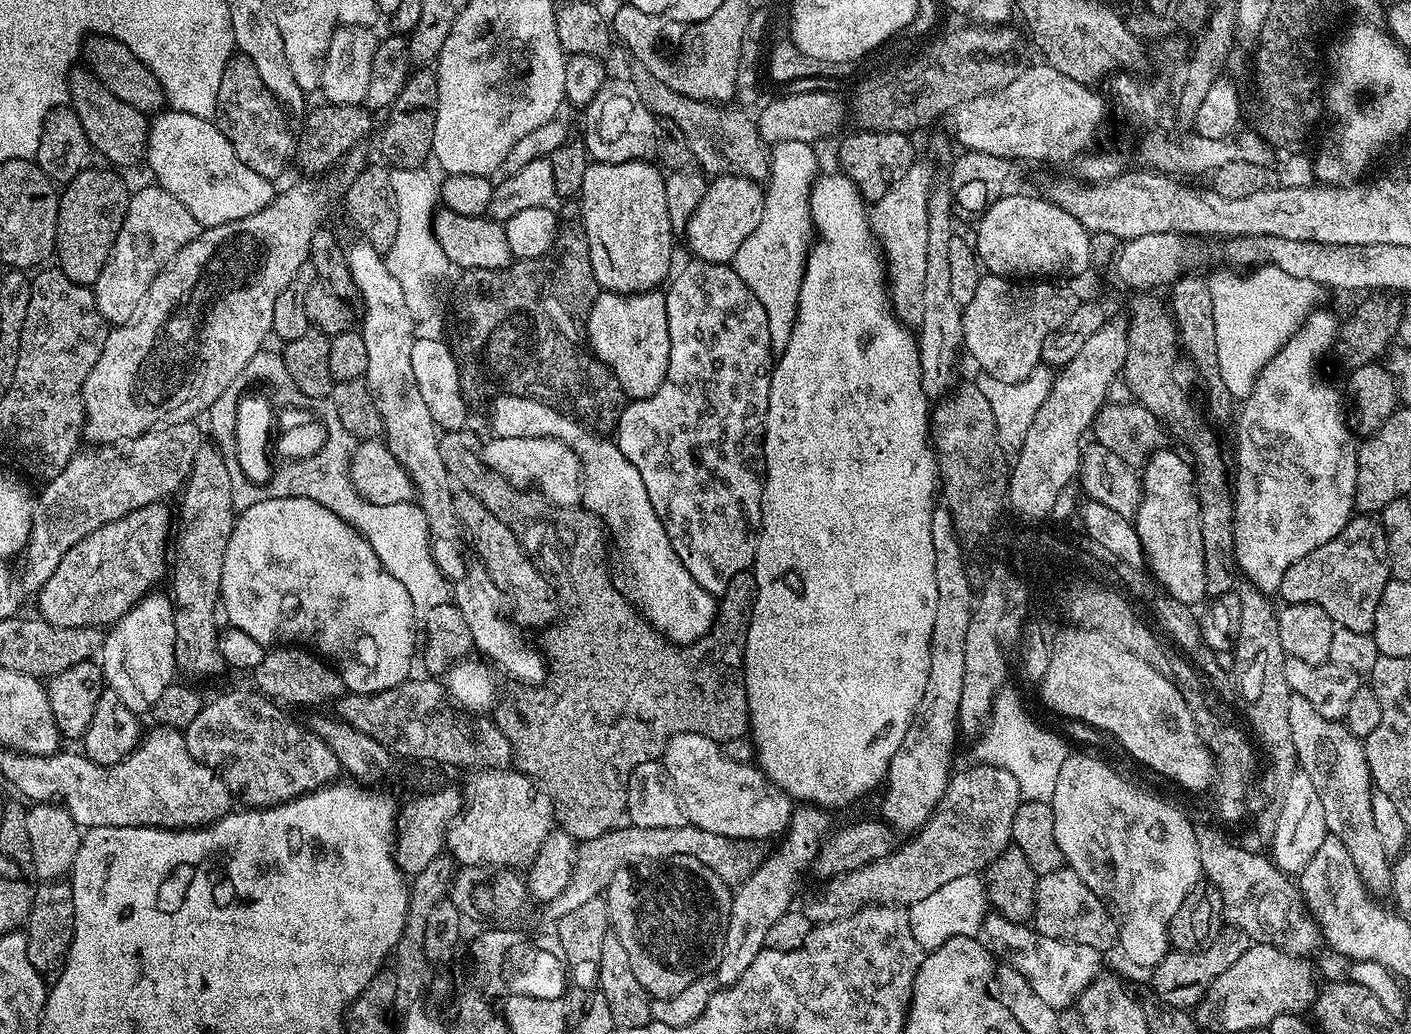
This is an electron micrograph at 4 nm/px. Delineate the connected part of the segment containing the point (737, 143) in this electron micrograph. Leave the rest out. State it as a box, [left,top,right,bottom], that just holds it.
[635,78,770,182]

